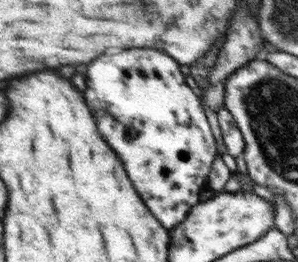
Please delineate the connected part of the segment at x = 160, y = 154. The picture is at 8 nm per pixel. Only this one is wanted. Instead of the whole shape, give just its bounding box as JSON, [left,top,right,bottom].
[84,48,218,230]

